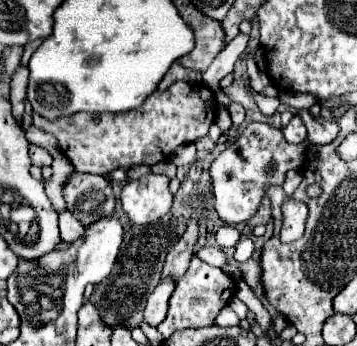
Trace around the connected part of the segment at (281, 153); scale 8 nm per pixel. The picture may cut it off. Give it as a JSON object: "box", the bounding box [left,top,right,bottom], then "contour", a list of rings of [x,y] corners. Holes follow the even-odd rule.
{"box":[210,122,306,226],"contour":[[[250,122],[234,142],[230,142],[212,162],[210,176],[212,176],[212,188],[214,188],[214,208],[220,216],[220,220],[228,226],[238,226],[242,222],[248,222],[252,216],[256,216],[266,186],[282,186],[286,172],[302,166],[306,146],[294,146],[288,144],[280,130],[264,124],[264,122]],[[276,160],[276,172],[268,176],[264,168]]]}

